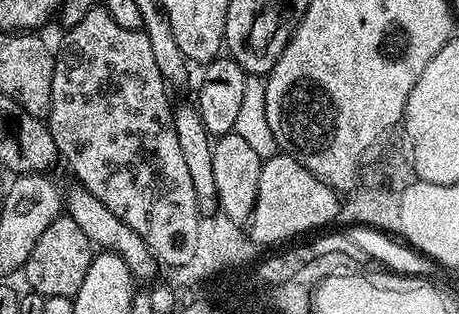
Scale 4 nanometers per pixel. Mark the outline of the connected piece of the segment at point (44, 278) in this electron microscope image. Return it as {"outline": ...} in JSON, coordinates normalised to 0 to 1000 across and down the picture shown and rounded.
{"outline":[[[135,682],[100,732],[76,777],[50,857],[50,876],[70,927],[89,943],[161,946],[190,879],[190,860],[207,812],[207,783],[190,745],[166,717],[150,685]]]}

